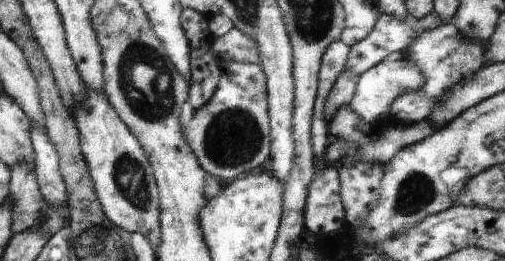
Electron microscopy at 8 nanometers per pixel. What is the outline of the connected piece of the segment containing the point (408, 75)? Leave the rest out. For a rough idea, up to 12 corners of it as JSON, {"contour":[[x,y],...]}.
{"contour":[[395,52],[358,76],[348,106],[363,122],[390,115],[421,70]]}

